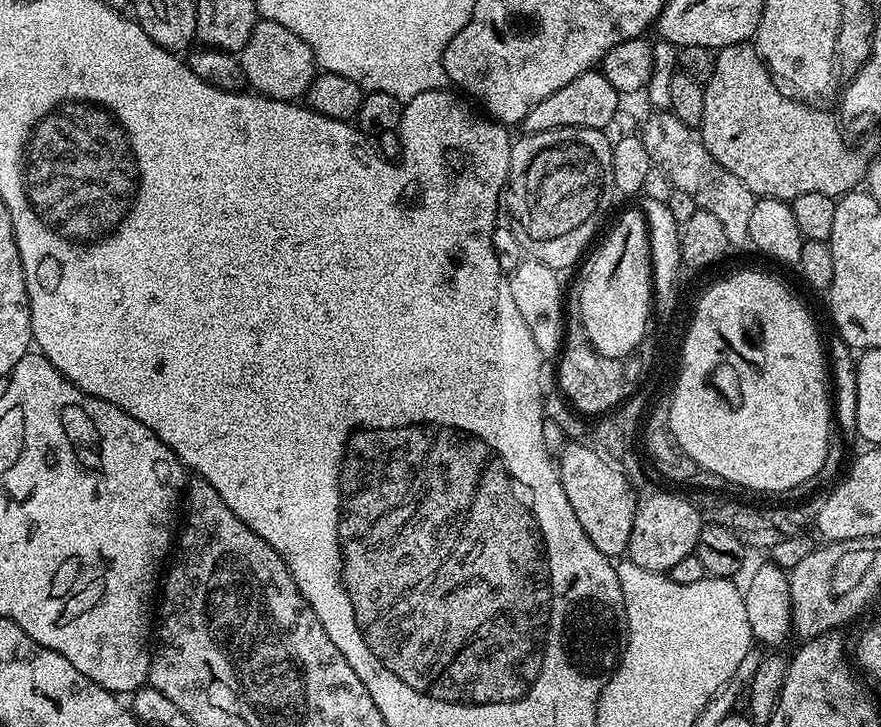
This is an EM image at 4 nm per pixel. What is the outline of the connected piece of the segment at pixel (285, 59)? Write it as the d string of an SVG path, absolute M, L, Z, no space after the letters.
M257 19L250 34L250 42L246 42L246 46L238 55L248 79L248 88L253 93L275 100L299 101L318 74L318 65L309 44L298 38L294 30L286 30L286 26L273 20Z

